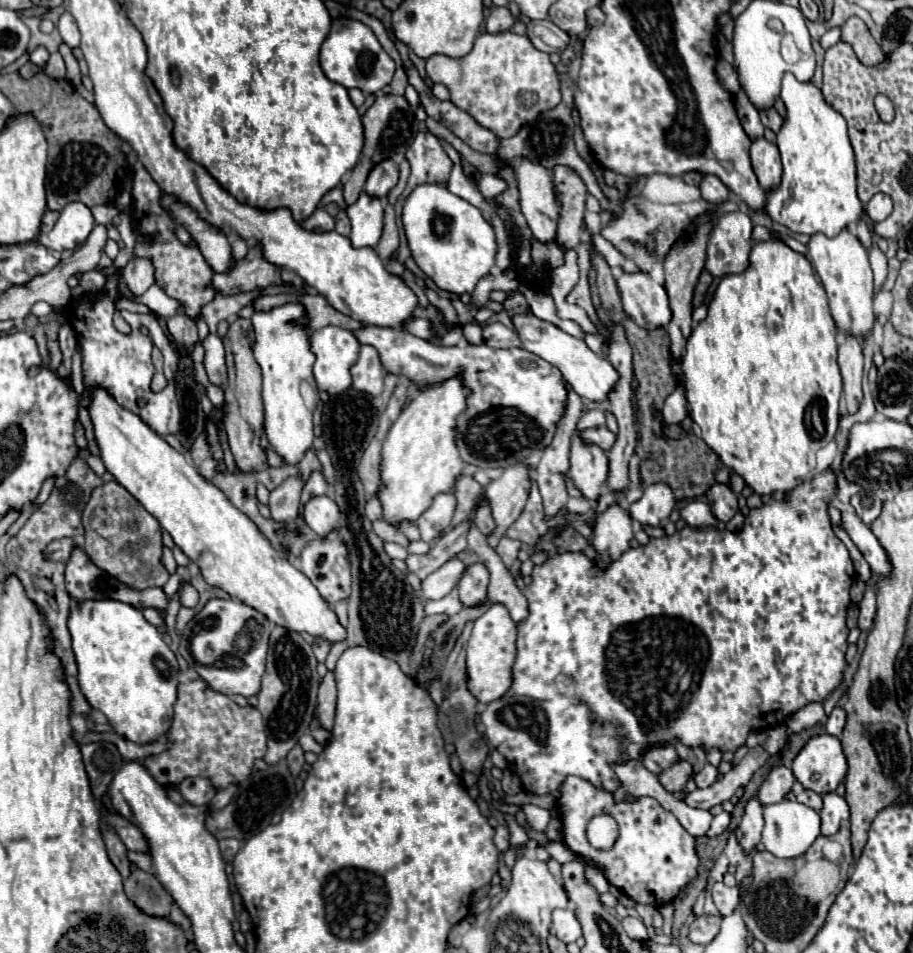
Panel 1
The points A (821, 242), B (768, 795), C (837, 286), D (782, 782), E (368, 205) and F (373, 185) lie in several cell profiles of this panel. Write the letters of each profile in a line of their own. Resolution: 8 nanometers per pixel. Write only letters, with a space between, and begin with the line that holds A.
A C
B D
E
F

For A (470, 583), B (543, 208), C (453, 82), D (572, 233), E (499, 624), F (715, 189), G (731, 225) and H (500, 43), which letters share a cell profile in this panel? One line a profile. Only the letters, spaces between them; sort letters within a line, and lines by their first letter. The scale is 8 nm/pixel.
A
B
C H
D
E
F
G

